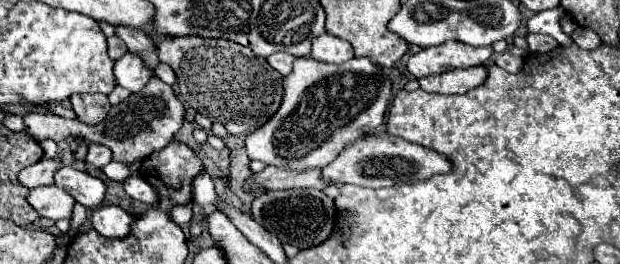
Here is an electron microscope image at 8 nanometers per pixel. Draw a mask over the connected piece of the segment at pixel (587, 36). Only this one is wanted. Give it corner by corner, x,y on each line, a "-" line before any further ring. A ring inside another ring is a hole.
578,26
578,28
570,34
570,38
572,38
582,50
594,50
594,48
598,48
598,46
602,44
600,36
598,36
596,32
592,32
590,28
584,28
584,26

